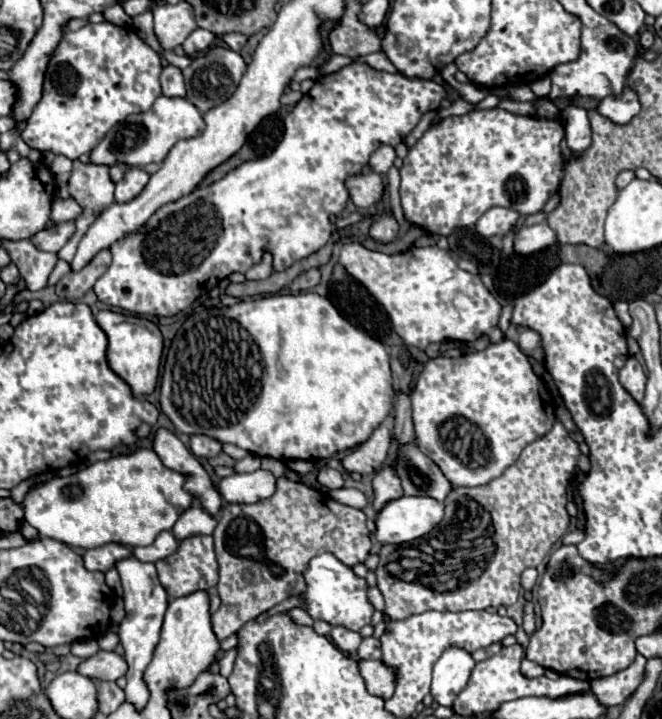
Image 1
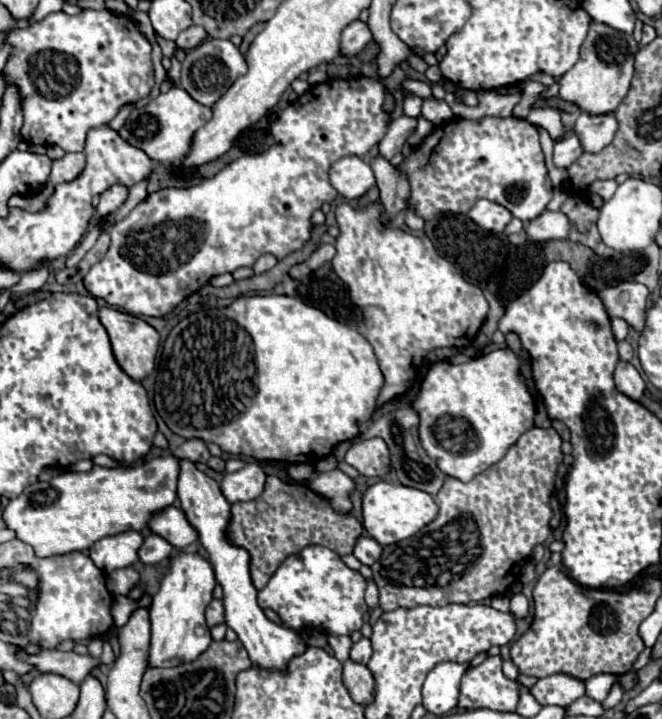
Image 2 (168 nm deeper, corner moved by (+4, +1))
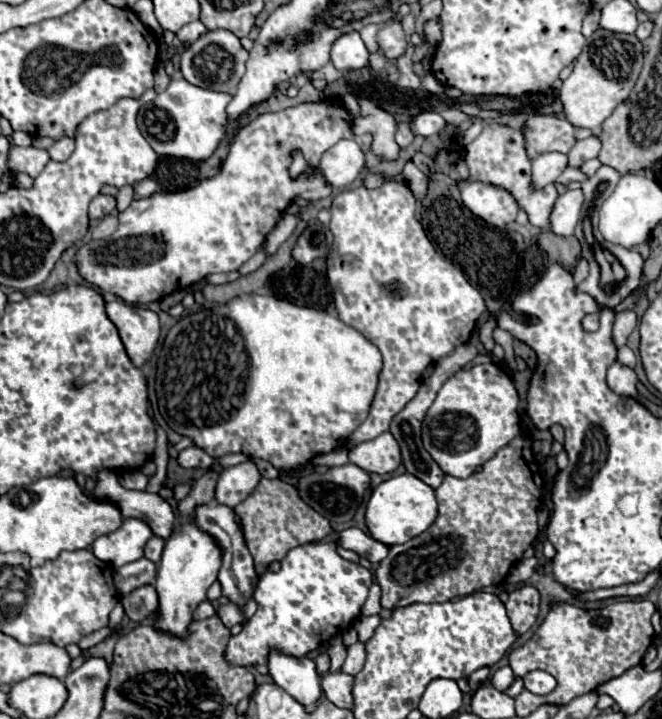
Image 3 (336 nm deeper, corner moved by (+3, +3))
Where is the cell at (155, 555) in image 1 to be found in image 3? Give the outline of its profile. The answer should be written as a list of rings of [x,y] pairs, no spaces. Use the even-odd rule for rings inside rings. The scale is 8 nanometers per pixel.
[[[151,537],[149,541],[147,541],[147,545],[145,545],[145,557],[149,559],[149,561],[153,561],[153,563],[159,563],[159,559],[161,559],[161,553],[163,553],[163,539],[161,537]]]

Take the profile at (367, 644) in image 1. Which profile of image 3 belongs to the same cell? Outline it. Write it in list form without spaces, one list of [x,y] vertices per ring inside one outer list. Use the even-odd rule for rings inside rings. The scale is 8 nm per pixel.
[[[355,643],[347,649],[347,659],[345,659],[341,671],[347,675],[357,675],[363,669],[363,663],[365,663],[365,645]]]

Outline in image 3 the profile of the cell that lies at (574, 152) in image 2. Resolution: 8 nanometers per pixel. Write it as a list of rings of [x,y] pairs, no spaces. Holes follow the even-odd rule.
[[[545,153],[537,157],[531,165],[531,187],[541,189],[553,183],[565,167],[567,167],[567,155],[563,153]]]

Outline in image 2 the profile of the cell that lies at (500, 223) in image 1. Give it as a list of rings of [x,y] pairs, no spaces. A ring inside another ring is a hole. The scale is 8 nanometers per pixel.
[[[480,199],[470,209],[468,215],[478,227],[492,231],[492,233],[502,233],[504,227],[508,225],[508,221],[512,219],[512,213],[506,207],[494,203],[494,201],[488,201],[488,199]]]

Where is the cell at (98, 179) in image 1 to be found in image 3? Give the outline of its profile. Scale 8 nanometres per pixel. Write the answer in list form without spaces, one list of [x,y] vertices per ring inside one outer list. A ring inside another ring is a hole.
[[[61,137],[51,145],[49,155],[51,155],[53,161],[65,161],[73,153],[73,149],[75,149],[73,137]]]

